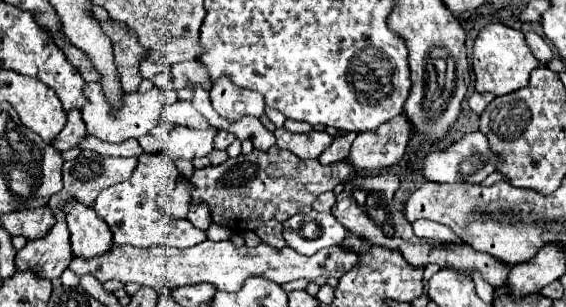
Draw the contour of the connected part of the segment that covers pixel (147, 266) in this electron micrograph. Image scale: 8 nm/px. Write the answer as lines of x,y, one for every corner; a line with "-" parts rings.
203,241
189,249
175,249
175,247
151,247
151,249
135,249
135,247
119,247
113,243
109,253
103,253
93,259
81,259
71,257
69,269
75,275
93,275
101,283
109,279
117,279
121,283
141,283
147,287
153,287
159,291
161,287
183,287
183,285
195,285
195,283
209,283
215,285
217,291
239,291
243,287
243,281
247,277
267,277
269,281
275,281
279,285
295,281
295,279
317,279
317,277
341,277
355,265
357,255
333,245
327,249
321,249
319,253
305,257
291,247
285,249
273,249
265,243
259,247
235,247
231,241

